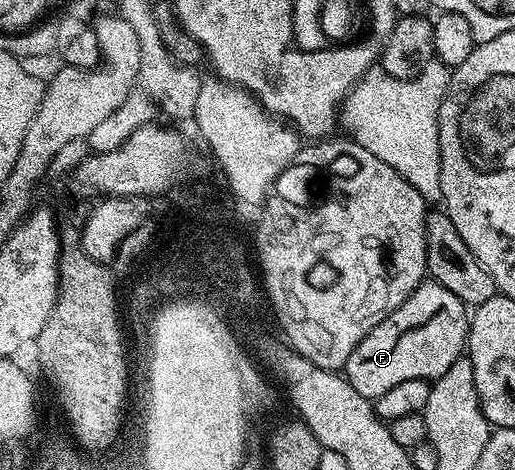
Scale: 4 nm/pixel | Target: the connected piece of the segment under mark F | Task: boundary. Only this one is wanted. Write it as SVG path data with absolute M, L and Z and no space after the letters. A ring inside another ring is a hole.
M423 282L379 326L375 326L355 346L351 358L347 358L343 376L366 396L370 402L378 396L387 394L399 386L399 382L411 382L411 378L435 381L447 370L451 370L454 362L462 359L469 339L469 322L471 316L467 305L451 290L432 282Z

